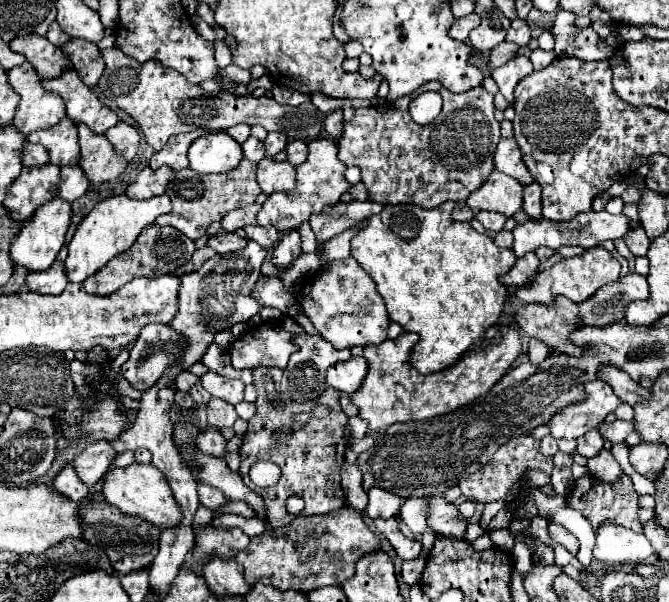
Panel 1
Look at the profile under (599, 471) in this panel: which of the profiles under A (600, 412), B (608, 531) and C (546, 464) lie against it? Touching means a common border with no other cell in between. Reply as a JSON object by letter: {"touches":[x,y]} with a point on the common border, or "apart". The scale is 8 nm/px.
{"A":"apart","B":"apart","C":"apart"}

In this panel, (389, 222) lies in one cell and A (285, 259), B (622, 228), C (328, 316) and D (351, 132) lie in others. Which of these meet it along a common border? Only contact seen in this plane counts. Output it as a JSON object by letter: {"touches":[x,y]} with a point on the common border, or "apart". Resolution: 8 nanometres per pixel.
{"A":"apart","B":{"touches":[514,253]},"C":{"touches":[374,285]},"D":{"touches":[413,204]}}

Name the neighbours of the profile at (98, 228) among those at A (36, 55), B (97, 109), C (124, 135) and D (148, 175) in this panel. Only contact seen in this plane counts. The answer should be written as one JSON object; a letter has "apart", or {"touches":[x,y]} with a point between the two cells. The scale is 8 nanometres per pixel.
{"A":"apart","B":"apart","C":"apart","D":{"touches":[142,198]}}

